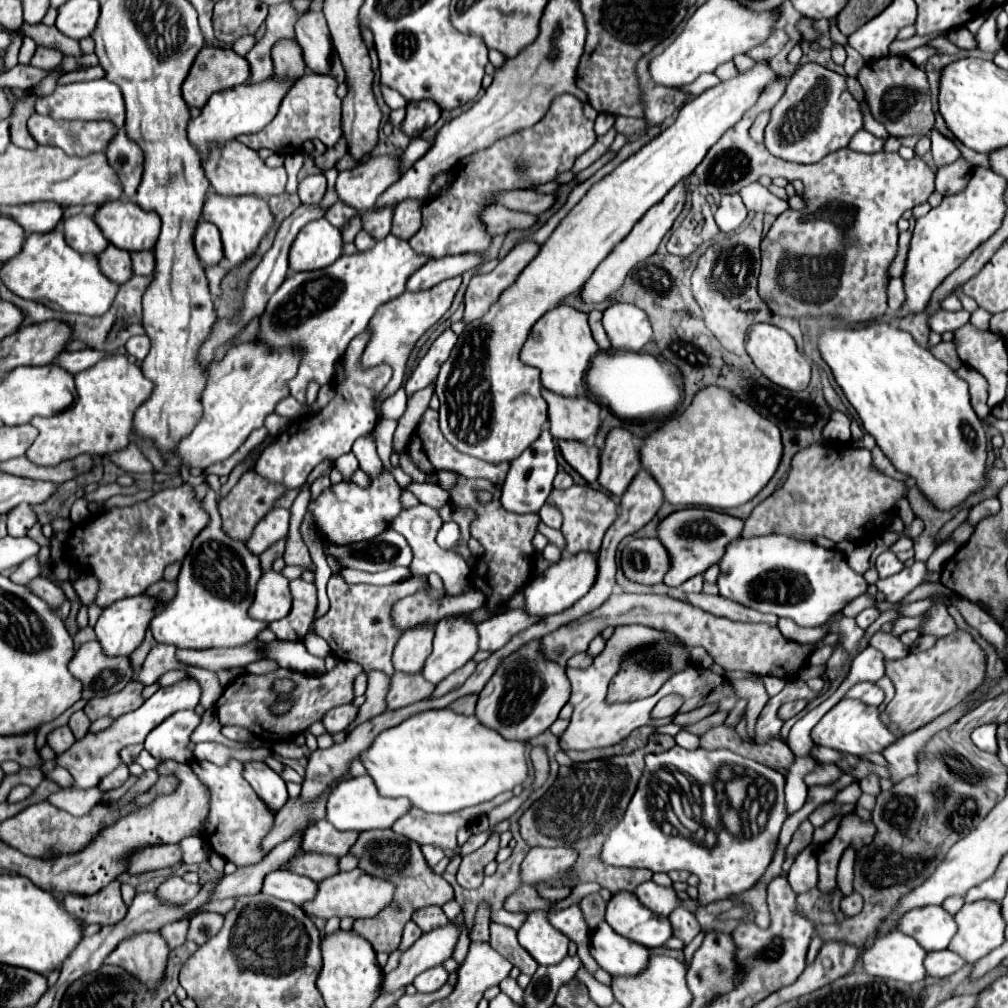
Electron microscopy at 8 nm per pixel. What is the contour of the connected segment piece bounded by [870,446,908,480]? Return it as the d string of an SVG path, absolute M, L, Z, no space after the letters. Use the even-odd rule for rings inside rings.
M874 446L870 452L872 452L872 466L874 466L878 472L888 474L888 476L894 478L894 480L906 480L906 478L908 478L908 476L900 474L900 472L892 466L892 462L882 454L882 450L880 450L878 446Z

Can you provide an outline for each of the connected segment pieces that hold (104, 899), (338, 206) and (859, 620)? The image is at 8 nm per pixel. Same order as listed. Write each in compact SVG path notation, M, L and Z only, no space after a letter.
M114 880L110 882L100 894L94 896L68 896L64 900L64 908L74 918L80 918L84 926L88 924L116 924L124 918L128 906L122 902L120 884Z
M338 200L338 202L334 202L334 204L330 206L330 210L326 212L324 218L326 218L332 226L342 228L354 214L356 214L356 210L352 210L352 206L348 206L348 204L344 204L342 200Z
M866 608L866 610L862 610L862 612L856 616L856 624L858 624L862 630L866 630L878 616L880 616L880 612L878 612L876 608Z

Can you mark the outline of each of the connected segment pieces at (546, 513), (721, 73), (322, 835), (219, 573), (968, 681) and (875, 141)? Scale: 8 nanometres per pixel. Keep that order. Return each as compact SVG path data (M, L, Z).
M546 502L546 504L540 508L538 516L540 516L542 522L544 522L546 526L550 526L550 528L560 528L560 526L562 526L562 514L560 514L560 510L558 510L554 504L548 504L548 502Z
M726 62L726 64L718 66L718 68L714 70L714 74L716 74L720 80L730 80L730 78L734 78L734 76L738 74L738 70L736 70L734 62Z
M320 820L304 830L300 846L306 852L334 854L334 856L342 858L344 854L348 854L348 850L356 842L356 836L360 836L360 834L358 832L340 832L328 820Z
M208 490L204 506L210 522L196 536L190 552L182 560L178 592L174 600L170 600L150 624L150 630L158 644L172 644L180 650L244 646L256 640L258 634L268 626L266 622L258 622L248 616L248 608L254 600L256 582L262 576L258 556L252 556L246 544L228 538L220 530L214 490Z
M954 632L940 638L926 652L910 652L902 660L886 660L884 666L886 676L896 688L894 700L886 706L886 714L898 724L902 734L908 734L948 712L974 692L984 680L986 656L968 632Z
M858 130L854 134L854 138L850 140L848 148L856 150L856 152L864 152L864 154L874 154L874 152L882 152L886 138L876 138L874 134L866 132L866 130Z

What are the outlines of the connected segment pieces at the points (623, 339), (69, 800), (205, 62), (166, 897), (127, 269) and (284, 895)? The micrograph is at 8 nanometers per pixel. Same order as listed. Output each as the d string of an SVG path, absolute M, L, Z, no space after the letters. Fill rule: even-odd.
M612 304L604 310L602 324L614 350L640 352L652 340L648 316L634 304Z
M98 786L88 788L88 790L62 788L56 794L50 794L48 802L64 812L74 812L74 816L84 816L102 800L102 796L104 792Z
M204 46L198 52L198 56L196 56L196 60L192 64L192 70L188 74L188 78L182 84L182 96L184 96L184 100L186 100L186 104L190 108L202 108L214 92L220 92L220 90L226 90L226 88L244 84L248 80L248 76L250 76L250 66L248 66L246 58L238 56L230 48Z
M172 876L164 884L160 884L160 888L156 890L156 898L160 898L160 902L166 902L170 906L184 906L198 892L200 884L188 884L180 876Z
M108 244L106 250L100 252L98 258L98 266L104 274L108 274L108 278L116 284L124 284L130 276L132 276L132 262L130 262L130 252L120 250L112 244Z
M276 870L264 878L262 892L268 896L274 896L274 898L280 898L280 900L288 900L296 906L302 906L304 902L308 902L316 896L318 882L314 882L312 878L294 874L294 872Z

